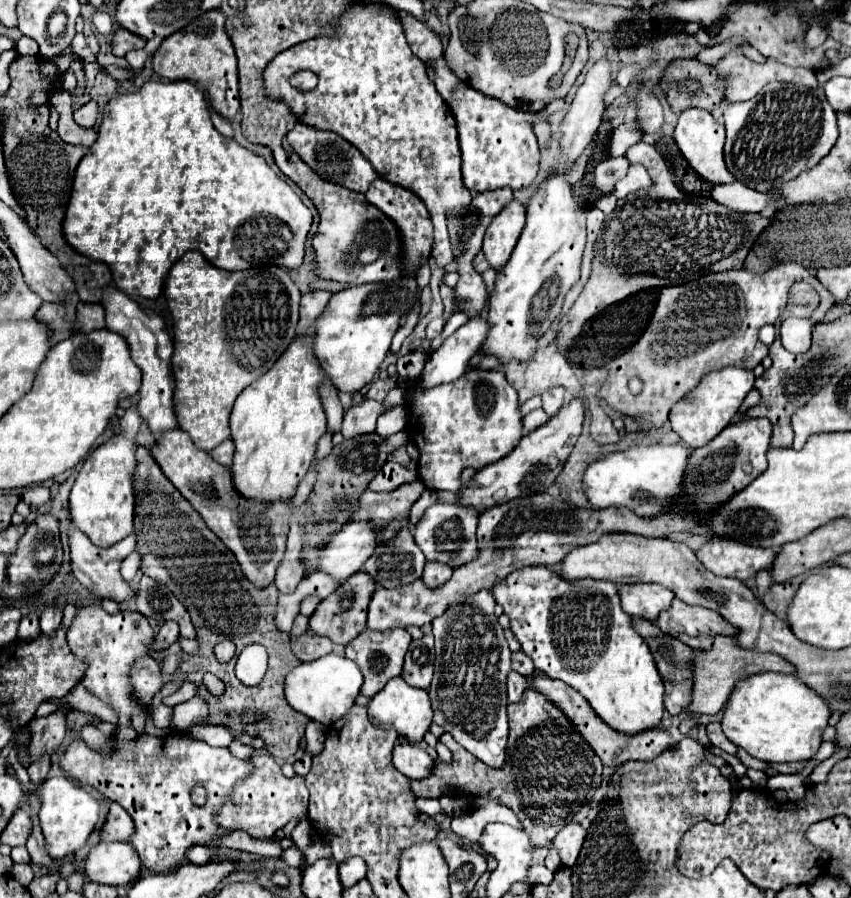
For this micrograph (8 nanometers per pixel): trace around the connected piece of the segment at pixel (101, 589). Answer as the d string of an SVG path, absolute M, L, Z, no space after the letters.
M70 521L70 529L68 529L68 539L70 539L70 557L72 557L72 573L76 575L76 579L90 591L94 593L96 597L100 599L112 599L120 605L126 605L126 601L130 599L132 595L132 589L130 585L122 579L120 575L120 563L122 559L126 559L132 551L134 551L134 533L128 535L124 541L108 547L108 549L100 549L96 545L92 545L92 541L82 533L78 531L72 521Z

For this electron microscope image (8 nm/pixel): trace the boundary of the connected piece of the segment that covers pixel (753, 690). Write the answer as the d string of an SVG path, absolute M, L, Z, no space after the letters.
M756 673L740 679L724 707L722 731L752 757L766 763L808 761L820 747L820 735L830 719L830 709L820 695L796 675Z

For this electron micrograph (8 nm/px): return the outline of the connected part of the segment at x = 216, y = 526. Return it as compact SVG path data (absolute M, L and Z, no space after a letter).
M182 429L168 431L160 443L154 443L152 455L164 475L174 483L174 487L192 503L192 507L202 515L206 525L222 539L222 543L236 555L240 569L246 579L256 583L256 587L268 587L274 583L278 565L284 559L288 517L292 511L292 501L276 501L272 505L260 505L258 501L244 499L232 487L232 475L228 467L220 467L212 457L200 451L190 435Z

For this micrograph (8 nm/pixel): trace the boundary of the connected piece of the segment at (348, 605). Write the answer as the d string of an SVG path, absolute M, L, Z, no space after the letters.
M354 573L340 589L336 589L332 595L328 595L312 613L310 617L310 631L320 637L328 637L332 643L348 645L356 635L366 631L366 613L368 613L368 603L374 593L374 579L366 573Z

